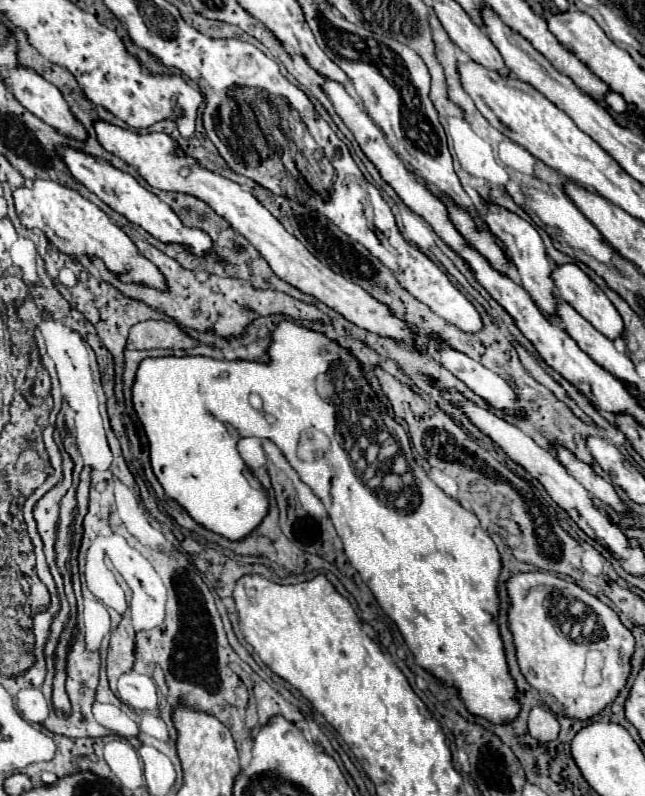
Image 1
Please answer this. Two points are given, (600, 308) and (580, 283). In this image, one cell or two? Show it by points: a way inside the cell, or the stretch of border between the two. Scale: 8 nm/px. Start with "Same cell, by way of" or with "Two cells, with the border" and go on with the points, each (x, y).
Same cell, by way of (588, 299)

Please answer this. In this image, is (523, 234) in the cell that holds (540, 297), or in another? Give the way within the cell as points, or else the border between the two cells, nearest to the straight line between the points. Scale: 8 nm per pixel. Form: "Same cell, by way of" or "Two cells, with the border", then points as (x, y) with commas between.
Same cell, by way of (541, 294)

